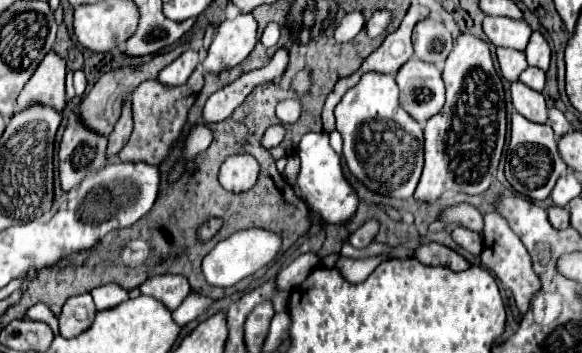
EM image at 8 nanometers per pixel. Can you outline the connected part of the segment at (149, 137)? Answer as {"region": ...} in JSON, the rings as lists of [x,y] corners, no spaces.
{"region":[[[200,66],[192,72],[192,76],[188,78],[188,82],[182,84],[182,86],[178,86],[178,88],[164,88],[156,80],[140,84],[136,88],[136,92],[132,94],[134,132],[132,132],[128,144],[120,150],[118,160],[122,160],[122,162],[144,160],[148,164],[160,164],[162,160],[166,160],[168,154],[172,152],[172,148],[176,146],[176,142],[180,140],[180,136],[184,134],[188,110],[194,104],[196,96],[200,94],[202,86],[204,86],[204,76],[202,76]]]}

